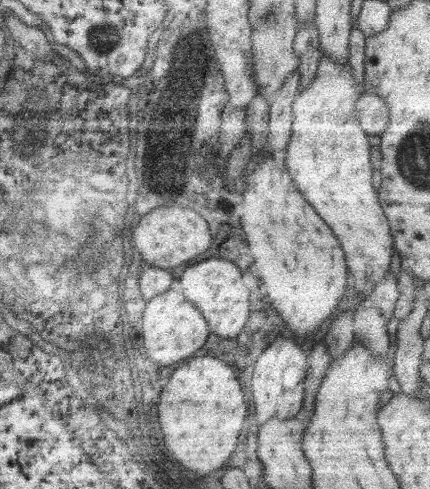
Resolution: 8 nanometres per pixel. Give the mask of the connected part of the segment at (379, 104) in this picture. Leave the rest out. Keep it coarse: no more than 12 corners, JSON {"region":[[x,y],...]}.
{"region":[[363,93],[354,110],[360,129],[380,137],[388,108],[376,94]]}

